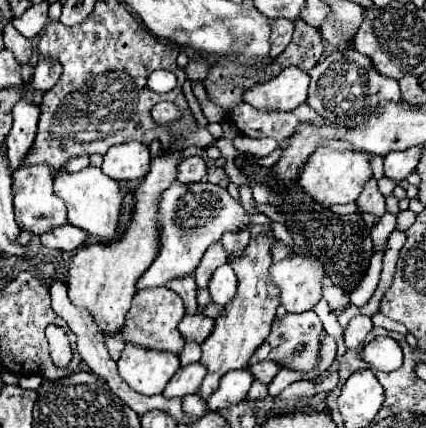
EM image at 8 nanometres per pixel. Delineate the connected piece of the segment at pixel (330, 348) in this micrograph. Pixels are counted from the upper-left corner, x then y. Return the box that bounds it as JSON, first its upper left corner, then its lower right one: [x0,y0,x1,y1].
[319,336,337,374]

